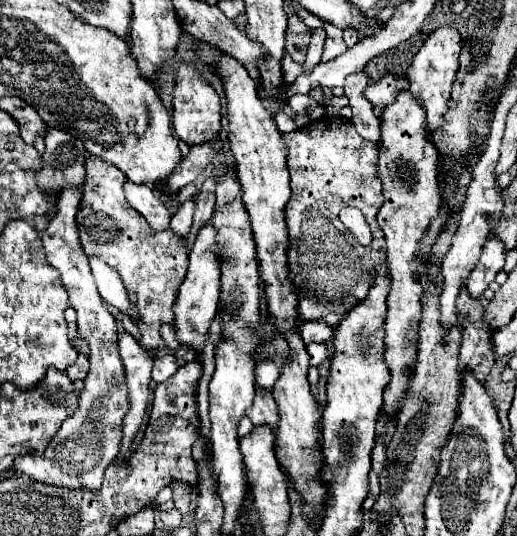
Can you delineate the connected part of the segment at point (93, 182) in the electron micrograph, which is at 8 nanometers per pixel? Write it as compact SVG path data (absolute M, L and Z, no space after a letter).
M89 155L85 161L85 179L87 183L83 185L83 197L79 203L79 213L77 213L77 229L81 235L81 245L85 255L99 255L107 265L115 267L127 287L127 291L137 293L139 297L139 315L141 319L137 321L137 327L141 331L141 345L145 349L159 349L163 347L163 339L159 337L159 325L161 323L173 323L173 303L177 299L177 289L183 283L183 277L187 273L187 263L189 263L189 251L183 247L183 241L179 235L175 235L171 229L157 233L147 227L147 221L127 203L125 193L123 193L123 183L127 177L111 163L97 155Z

